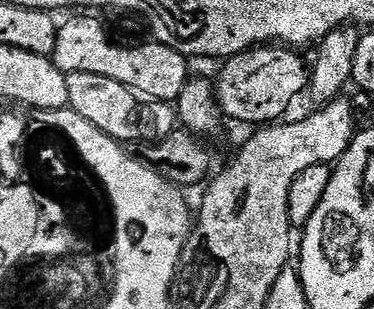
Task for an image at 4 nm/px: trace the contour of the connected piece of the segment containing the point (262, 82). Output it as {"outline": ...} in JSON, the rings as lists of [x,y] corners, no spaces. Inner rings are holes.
{"outline":[[[284,44],[254,46],[241,54],[234,54],[224,63],[221,75],[215,78],[217,103],[226,119],[253,124],[273,124],[284,119],[289,105],[300,94],[306,93],[309,84],[310,67]],[[282,117],[282,118],[281,118]]]}

